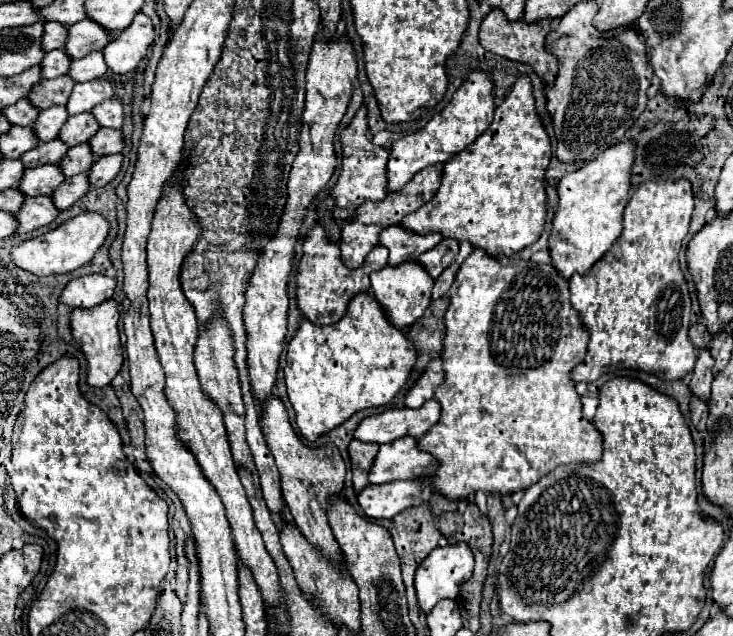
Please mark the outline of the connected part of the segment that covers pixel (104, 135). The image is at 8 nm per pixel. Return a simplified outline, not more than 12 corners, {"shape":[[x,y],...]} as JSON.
{"shape":[[100,128],[90,140],[96,156],[124,150],[122,130]]}

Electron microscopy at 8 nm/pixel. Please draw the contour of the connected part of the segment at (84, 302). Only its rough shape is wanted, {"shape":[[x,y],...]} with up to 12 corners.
{"shape":[[88,274],[72,280],[60,302],[92,308],[112,298],[116,278]]}

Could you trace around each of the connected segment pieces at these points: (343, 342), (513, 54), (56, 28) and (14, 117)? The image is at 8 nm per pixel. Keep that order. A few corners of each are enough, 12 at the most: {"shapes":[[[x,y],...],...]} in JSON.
{"shapes":[[[372,294],[304,318],[288,398],[314,442],[386,406],[418,352]],[[492,8],[480,44],[498,56],[530,64],[554,82],[558,62],[544,38],[554,20],[508,22]],[[58,22],[44,24],[42,48],[46,52],[62,48],[68,28]],[[28,98],[4,108],[10,124],[32,126],[40,110]]]}

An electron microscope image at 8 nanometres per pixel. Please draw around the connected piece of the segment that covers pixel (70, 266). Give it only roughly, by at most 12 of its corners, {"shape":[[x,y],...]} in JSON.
{"shape":[[98,212],[14,246],[36,276],[88,264],[110,232]]}

